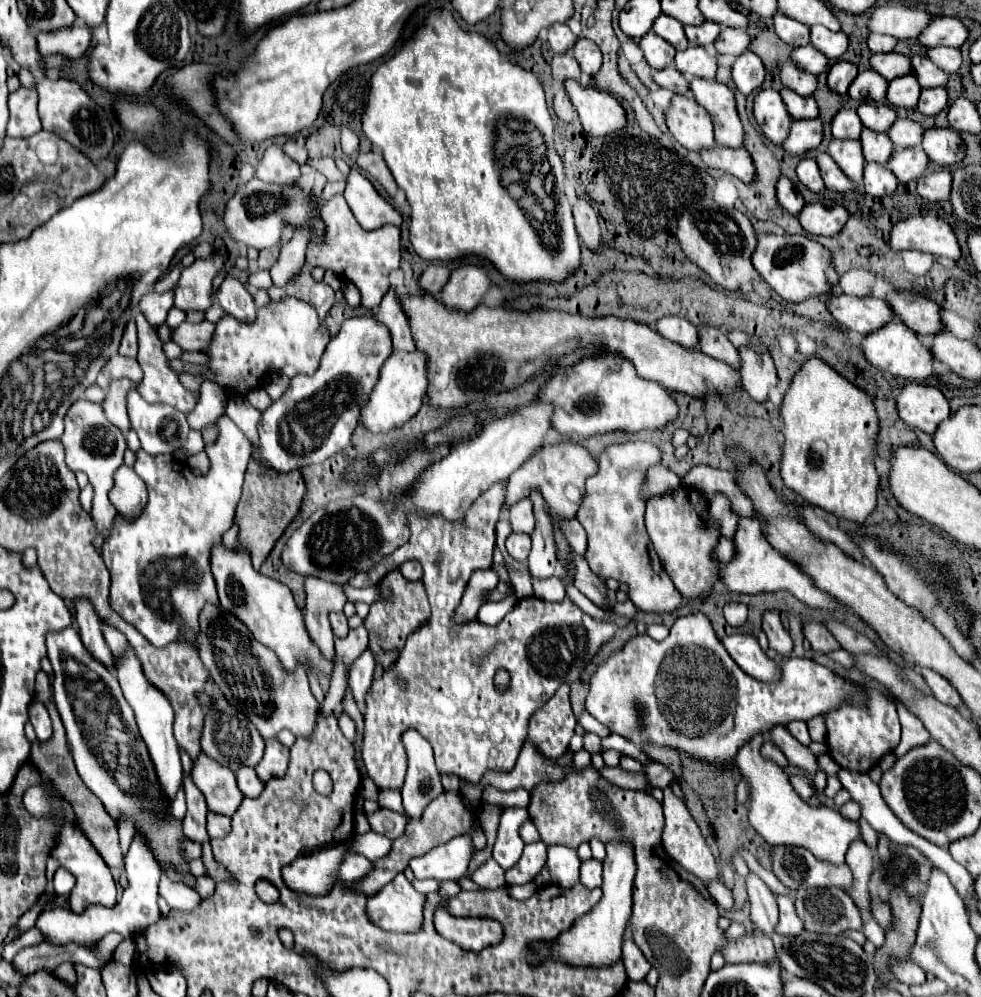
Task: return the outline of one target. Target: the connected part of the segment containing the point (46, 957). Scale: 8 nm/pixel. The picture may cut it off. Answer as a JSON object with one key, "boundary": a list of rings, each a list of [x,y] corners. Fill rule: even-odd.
{"boundary":[[[36,944],[36,946],[28,946],[22,948],[14,962],[16,966],[20,966],[20,970],[32,974],[36,970],[54,970],[58,964],[62,962],[76,962],[76,964],[84,964],[84,966],[92,966],[92,968],[102,968],[102,964],[92,956],[92,948],[86,946],[44,946],[44,944]]]}

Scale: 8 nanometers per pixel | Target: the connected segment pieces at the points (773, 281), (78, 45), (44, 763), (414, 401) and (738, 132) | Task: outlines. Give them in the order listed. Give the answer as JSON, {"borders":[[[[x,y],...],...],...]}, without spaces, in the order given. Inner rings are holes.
{"borders":[[[[758,234],[758,246],[752,254],[752,264],[760,276],[788,302],[802,302],[810,296],[828,294],[832,284],[826,272],[832,268],[832,252],[816,240],[802,234]]],[[[74,24],[70,28],[64,28],[64,30],[58,30],[58,32],[52,32],[52,34],[38,32],[36,42],[38,42],[40,54],[60,52],[68,58],[80,58],[90,48],[92,32],[84,24]]],[[[40,670],[36,674],[36,700],[40,700],[48,712],[50,712],[50,718],[52,718],[52,724],[54,724],[54,734],[48,742],[32,742],[32,760],[36,762],[36,766],[46,772],[52,782],[56,784],[56,788],[64,794],[64,798],[72,804],[74,812],[76,812],[76,818],[78,818],[78,826],[84,830],[84,834],[88,834],[90,842],[96,846],[96,850],[100,852],[100,856],[104,858],[104,862],[110,866],[110,868],[120,868],[124,870],[124,854],[120,850],[120,840],[118,840],[118,824],[114,818],[110,818],[110,814],[104,810],[102,802],[84,786],[84,782],[80,780],[78,772],[76,772],[76,766],[72,762],[72,754],[68,750],[68,742],[66,742],[66,730],[62,726],[62,720],[60,720],[60,714],[56,710],[56,704],[52,702],[52,692],[50,692],[50,680],[48,680],[48,674],[44,670]]],[[[396,350],[382,366],[380,380],[370,394],[368,406],[364,406],[360,414],[360,422],[364,422],[372,432],[394,430],[406,424],[420,410],[426,390],[428,390],[428,354],[424,354],[422,350],[414,352]]],[[[694,78],[690,82],[694,98],[714,116],[716,142],[722,146],[740,148],[744,146],[744,126],[736,110],[734,92],[716,80],[708,82],[704,78]]]]}

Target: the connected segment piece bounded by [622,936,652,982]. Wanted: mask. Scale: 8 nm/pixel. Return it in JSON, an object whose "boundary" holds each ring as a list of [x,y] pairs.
{"boundary":[[[624,938],[624,944],[622,944],[622,958],[624,958],[624,966],[626,966],[626,974],[628,974],[628,980],[644,980],[646,974],[650,972],[650,962],[644,958],[642,950],[634,944],[632,938]]]}

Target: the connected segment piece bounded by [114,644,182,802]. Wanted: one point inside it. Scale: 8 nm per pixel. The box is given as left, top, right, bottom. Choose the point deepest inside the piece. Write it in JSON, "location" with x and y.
{"location":[154,714]}

